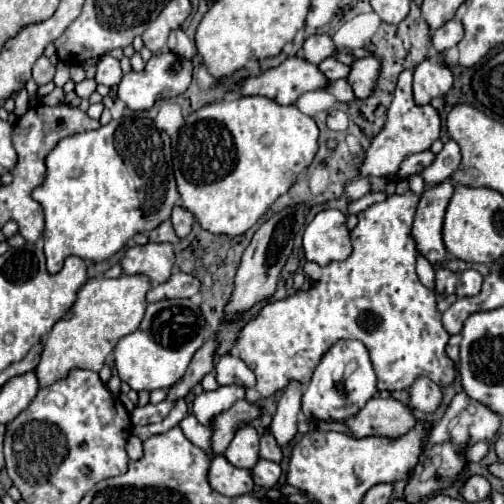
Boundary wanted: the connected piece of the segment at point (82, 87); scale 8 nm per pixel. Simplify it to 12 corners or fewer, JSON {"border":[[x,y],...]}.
{"border":[[94,79],[78,83],[76,95],[90,97],[96,91]]}

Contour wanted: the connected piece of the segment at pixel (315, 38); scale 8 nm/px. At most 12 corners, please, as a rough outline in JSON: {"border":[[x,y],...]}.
{"border":[[312,35],[302,47],[304,59],[316,63],[334,57],[332,37]]}

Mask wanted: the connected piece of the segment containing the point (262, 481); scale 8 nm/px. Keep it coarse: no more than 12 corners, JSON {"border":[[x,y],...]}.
{"border":[[260,459],[252,469],[254,483],[272,489],[282,469]]}

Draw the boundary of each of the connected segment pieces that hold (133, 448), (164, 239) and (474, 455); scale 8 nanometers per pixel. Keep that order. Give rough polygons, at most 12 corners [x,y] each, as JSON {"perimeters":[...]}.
{"perimeters":[[[136,435],[128,439],[128,455],[132,461],[142,457],[142,441]],[[170,221],[158,225],[148,237],[152,243],[178,243]],[[482,441],[468,447],[464,455],[470,461],[480,461],[490,449],[490,443]]]}

